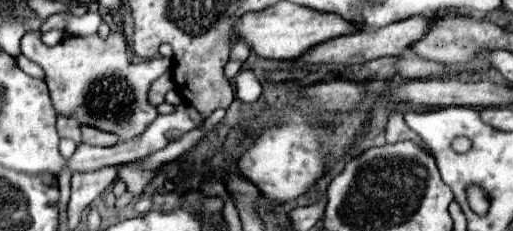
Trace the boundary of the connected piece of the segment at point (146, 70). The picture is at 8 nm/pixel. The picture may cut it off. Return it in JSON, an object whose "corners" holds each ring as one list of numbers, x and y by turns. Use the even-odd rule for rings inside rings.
{"corners":[[113,30,105,40,99,38,97,34,85,36,85,38,69,36,69,38,61,40,57,46,45,46,41,42,39,32,27,32,21,38,21,52,23,52,23,56,27,56,31,62,39,64,45,70,45,74,47,74,45,82,49,86,53,106,57,108,59,114,75,116,79,122,85,122,87,126,97,126,99,130,109,130,109,132,117,134,119,140,133,138,133,134,141,134,141,130,145,130,145,126,149,126,149,122,153,118,157,118,157,108,147,102,147,92,149,92,149,86,161,74,165,74,165,70,171,68,171,60,169,58,151,58,151,60,131,62,127,56,127,42,119,30]]}

